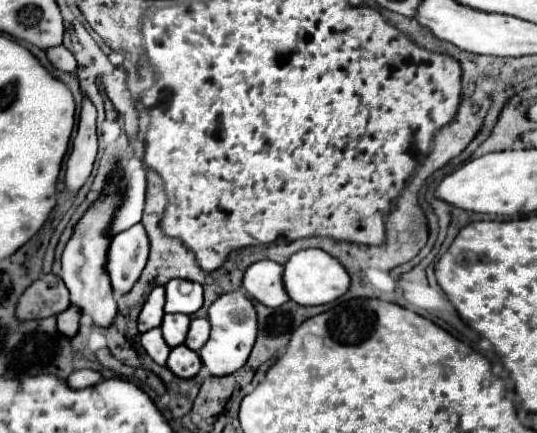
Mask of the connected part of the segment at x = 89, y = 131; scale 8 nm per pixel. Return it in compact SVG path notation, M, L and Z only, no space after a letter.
M84 97L80 121L78 121L78 133L76 133L72 153L68 159L68 169L66 169L68 191L78 191L84 185L84 181L90 177L90 171L96 159L96 151L98 151L96 107L88 97Z

